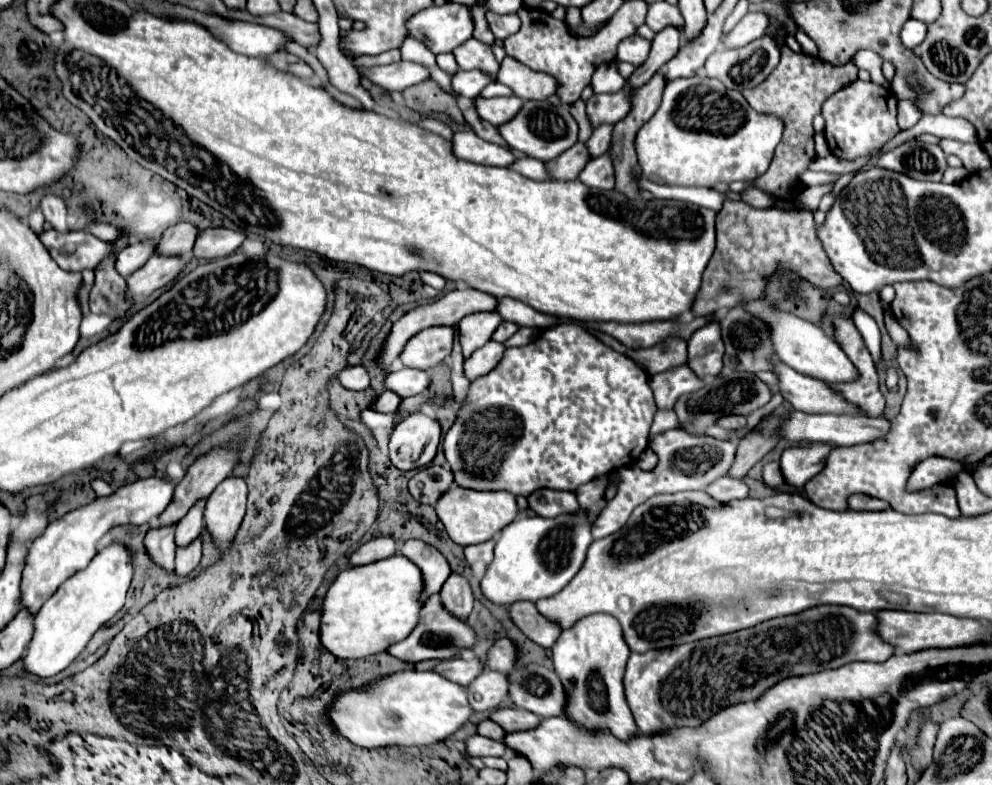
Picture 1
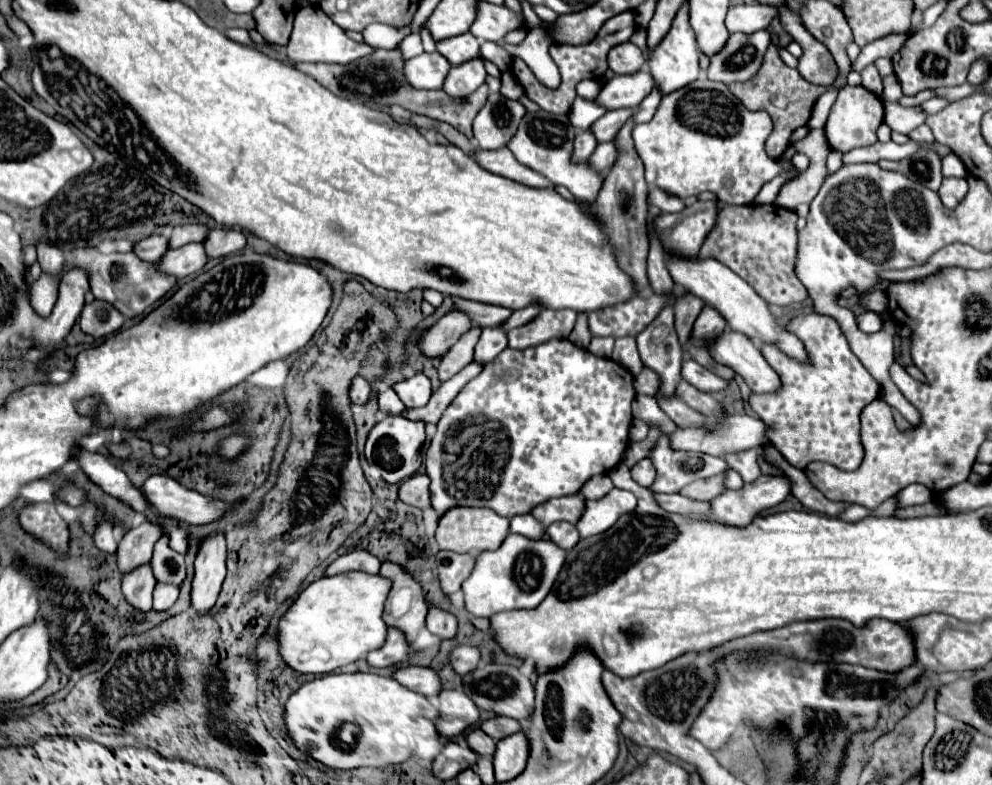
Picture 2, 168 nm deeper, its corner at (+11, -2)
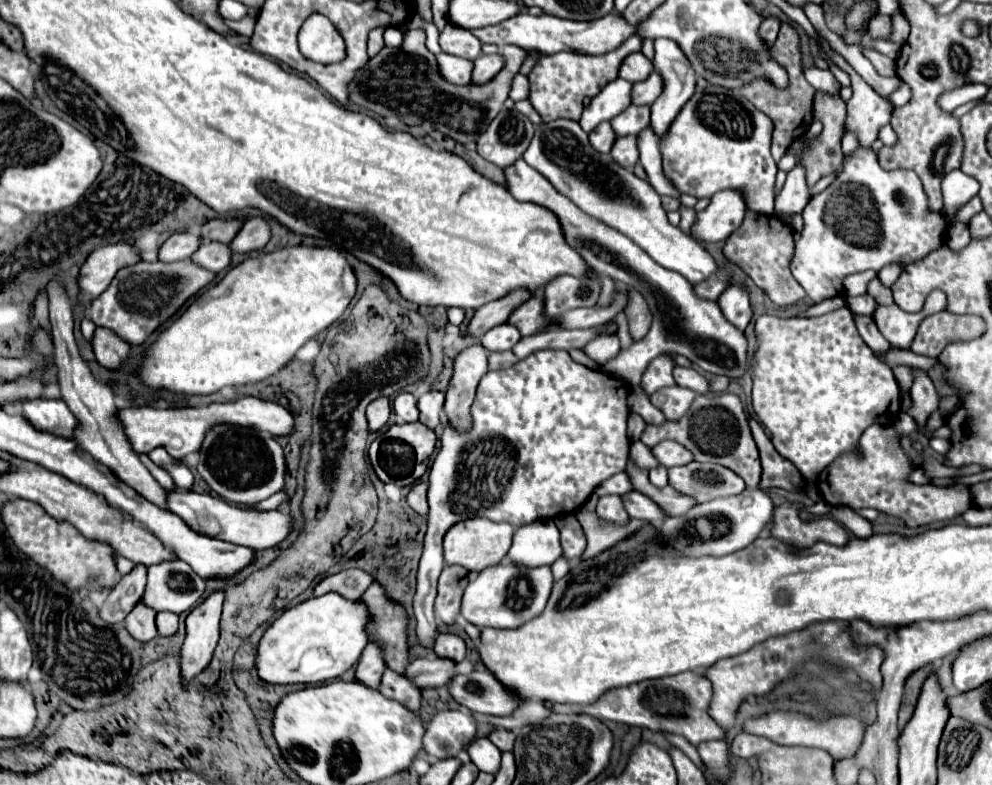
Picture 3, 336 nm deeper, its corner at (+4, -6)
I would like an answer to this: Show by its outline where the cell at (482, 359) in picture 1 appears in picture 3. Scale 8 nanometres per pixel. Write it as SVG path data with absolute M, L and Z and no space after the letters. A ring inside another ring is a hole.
M504 323L504 325L496 325L492 327L484 337L482 337L482 345L488 349L488 351L508 351L516 345L516 341L520 339L520 331L510 325L510 323Z

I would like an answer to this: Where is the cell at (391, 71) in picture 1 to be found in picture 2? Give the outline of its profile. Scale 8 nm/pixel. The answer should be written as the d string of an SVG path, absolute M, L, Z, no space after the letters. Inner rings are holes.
M423 53L403 63L403 77L415 89L441 89L449 61L439 53Z

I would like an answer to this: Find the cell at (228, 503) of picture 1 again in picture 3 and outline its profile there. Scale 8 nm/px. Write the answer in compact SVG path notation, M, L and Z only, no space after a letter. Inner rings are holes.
M216 591L186 617L186 639L180 653L184 687L188 687L188 683L192 683L192 679L200 675L212 659L220 635L218 625L222 615L222 603L224 593Z

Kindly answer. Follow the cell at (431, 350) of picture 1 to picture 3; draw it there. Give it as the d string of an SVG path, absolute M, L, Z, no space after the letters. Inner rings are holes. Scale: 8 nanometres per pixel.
M516 289L516 291L510 291L504 299L498 299L498 301L492 301L484 307L480 307L474 315L474 319L470 321L470 335L472 337L482 337L488 329L496 327L496 325L502 325L508 321L508 317L512 315L512 311L516 307L520 307L522 303L526 303L532 295L528 295L528 291L524 289Z

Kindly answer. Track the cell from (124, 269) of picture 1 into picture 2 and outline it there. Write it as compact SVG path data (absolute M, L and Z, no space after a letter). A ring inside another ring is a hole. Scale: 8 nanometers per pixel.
M151 235L147 239L141 239L133 245L133 253L141 259L141 261L149 261L155 263L161 259L161 255L167 251L167 237L163 235Z

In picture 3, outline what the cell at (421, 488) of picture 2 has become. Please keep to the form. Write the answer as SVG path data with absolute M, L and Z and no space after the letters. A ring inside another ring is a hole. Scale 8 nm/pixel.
M424 481L416 483L410 493L408 493L408 505L418 513L418 515L428 515L428 503L426 503L426 489L428 485Z

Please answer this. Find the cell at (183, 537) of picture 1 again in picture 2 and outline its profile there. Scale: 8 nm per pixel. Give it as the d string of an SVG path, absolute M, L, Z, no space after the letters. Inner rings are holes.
M161 535L155 543L151 565L157 581L181 585L185 579L185 557L169 547L169 535Z

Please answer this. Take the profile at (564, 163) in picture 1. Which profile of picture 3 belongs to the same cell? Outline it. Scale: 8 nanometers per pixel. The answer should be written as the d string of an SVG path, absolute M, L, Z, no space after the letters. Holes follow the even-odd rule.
M602 121L602 123L590 133L590 143L592 143L592 147L596 147L596 151L608 153L608 151L612 149L614 141L616 141L616 133L614 133L610 121Z

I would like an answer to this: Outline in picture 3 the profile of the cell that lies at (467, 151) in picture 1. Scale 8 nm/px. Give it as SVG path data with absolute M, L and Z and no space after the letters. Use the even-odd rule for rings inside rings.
M518 159L504 173L508 179L508 191L512 193L514 199L542 205L558 217L566 243L576 253L580 253L580 257L588 263L588 267L592 267L598 275L608 275L614 281L624 283L626 287L634 287L646 299L650 313L654 315L648 335L640 343L632 343L628 349L620 349L620 353L614 359L604 363L600 369L606 375L622 379L630 385L638 385L648 363L654 357L668 353L668 355L684 355L694 365L698 365L708 373L726 375L730 379L742 377L742 373L746 371L746 347L748 347L746 337L740 329L732 327L732 323L724 319L716 301L698 297L694 293L694 285L680 273L658 265L632 239L580 211L568 197L560 195L548 183L548 179L544 179L538 171L534 171L524 159Z

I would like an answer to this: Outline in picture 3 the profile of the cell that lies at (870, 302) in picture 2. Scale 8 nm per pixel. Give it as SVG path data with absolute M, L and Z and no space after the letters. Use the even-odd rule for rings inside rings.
M844 295L844 301L846 307L856 315L872 315L872 307L876 307L876 301L870 295L862 295L862 297Z

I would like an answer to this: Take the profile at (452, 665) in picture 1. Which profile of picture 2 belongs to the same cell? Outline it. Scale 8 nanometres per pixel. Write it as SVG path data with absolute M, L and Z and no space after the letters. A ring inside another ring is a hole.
M403 667L393 677L399 679L399 683L405 683L405 687L413 687L415 691L421 691L425 697L437 697L443 689L441 677L431 667Z

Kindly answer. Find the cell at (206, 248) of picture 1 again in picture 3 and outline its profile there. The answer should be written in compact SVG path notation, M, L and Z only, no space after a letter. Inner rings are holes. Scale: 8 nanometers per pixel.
M252 217L238 231L236 241L230 243L234 253L250 253L262 249L270 241L270 223L264 217Z

